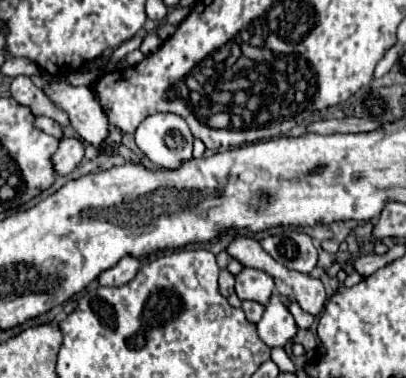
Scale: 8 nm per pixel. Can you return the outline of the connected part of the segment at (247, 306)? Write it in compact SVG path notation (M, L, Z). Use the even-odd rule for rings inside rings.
M243 301L241 309L243 309L247 321L251 321L251 323L259 323L259 319L263 317L263 311L265 311L265 307L261 303L251 303L251 301Z

